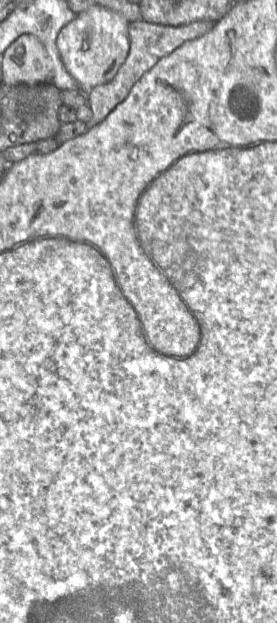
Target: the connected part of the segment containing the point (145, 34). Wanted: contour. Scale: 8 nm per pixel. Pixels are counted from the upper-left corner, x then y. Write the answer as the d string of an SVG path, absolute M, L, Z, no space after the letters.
M144 20L129 23L128 36L130 41L129 53L120 66L115 77L109 82L88 90L88 105L92 110L90 125L99 125L130 93L135 83L151 69L161 58L170 54L186 41L201 37L215 25L209 20L199 20L181 26L161 25Z

